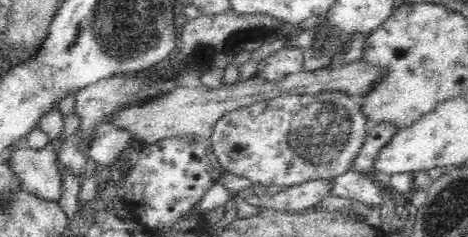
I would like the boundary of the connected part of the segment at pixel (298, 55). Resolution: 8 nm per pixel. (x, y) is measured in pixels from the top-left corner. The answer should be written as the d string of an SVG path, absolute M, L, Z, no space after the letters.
M285 46L269 54L265 59L260 58L255 75L276 81L284 76L301 72L304 68L303 51L302 48Z

